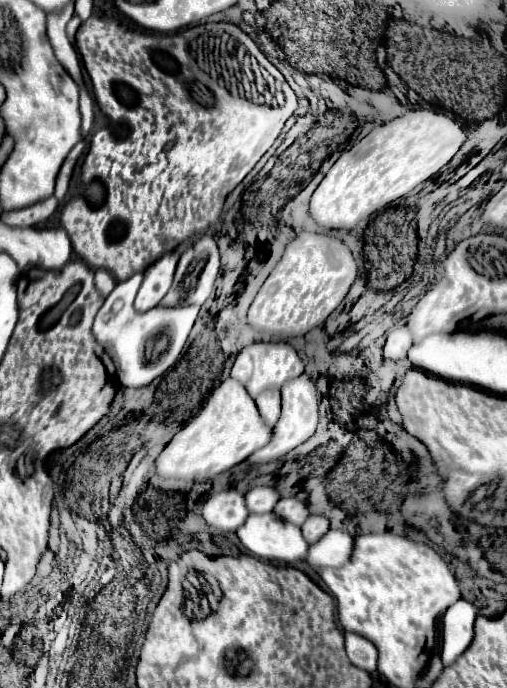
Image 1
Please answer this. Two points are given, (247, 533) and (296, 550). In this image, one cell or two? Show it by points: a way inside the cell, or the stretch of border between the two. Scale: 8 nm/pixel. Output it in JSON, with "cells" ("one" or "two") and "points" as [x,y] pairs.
{"cells":"one","points":[[272,545]]}

